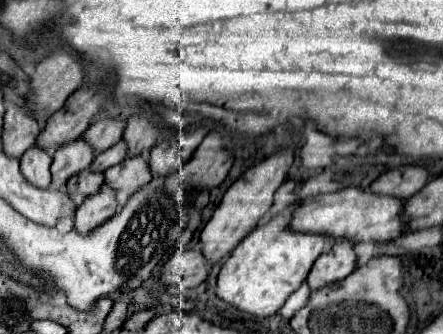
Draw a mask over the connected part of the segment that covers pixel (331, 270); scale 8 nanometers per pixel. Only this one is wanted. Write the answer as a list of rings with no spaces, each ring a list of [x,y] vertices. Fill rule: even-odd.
[[[341,238],[341,240],[335,240],[333,246],[315,260],[307,276],[307,282],[311,290],[319,290],[327,284],[347,278],[355,270],[355,266],[357,266],[355,242]]]

